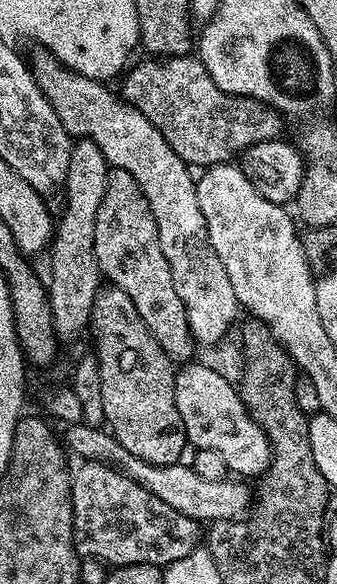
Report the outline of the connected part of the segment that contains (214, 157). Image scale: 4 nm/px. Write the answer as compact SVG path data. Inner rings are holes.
M199 57L148 61L152 62L133 65L123 75L122 97L156 126L166 144L170 144L170 148L174 148L177 156L189 167L207 168L231 163L250 147L277 141L283 135L280 133L284 130L285 119L273 106L222 92L222 88L210 80L210 72L206 72L206 64L202 64Z

